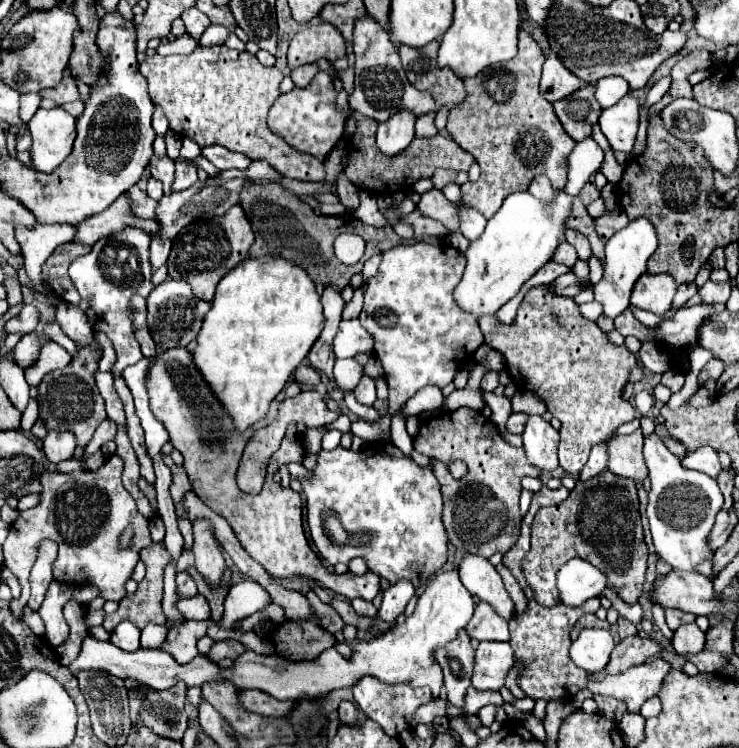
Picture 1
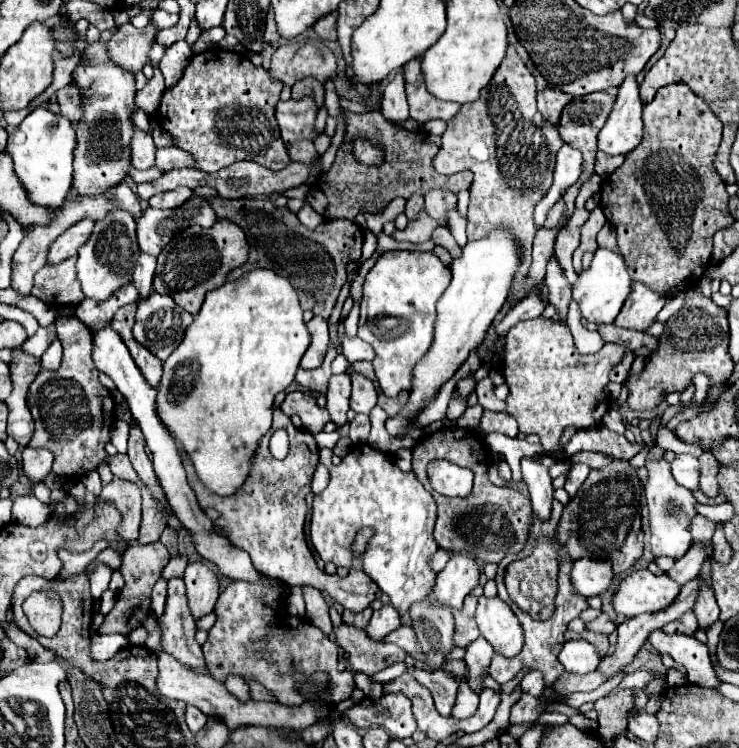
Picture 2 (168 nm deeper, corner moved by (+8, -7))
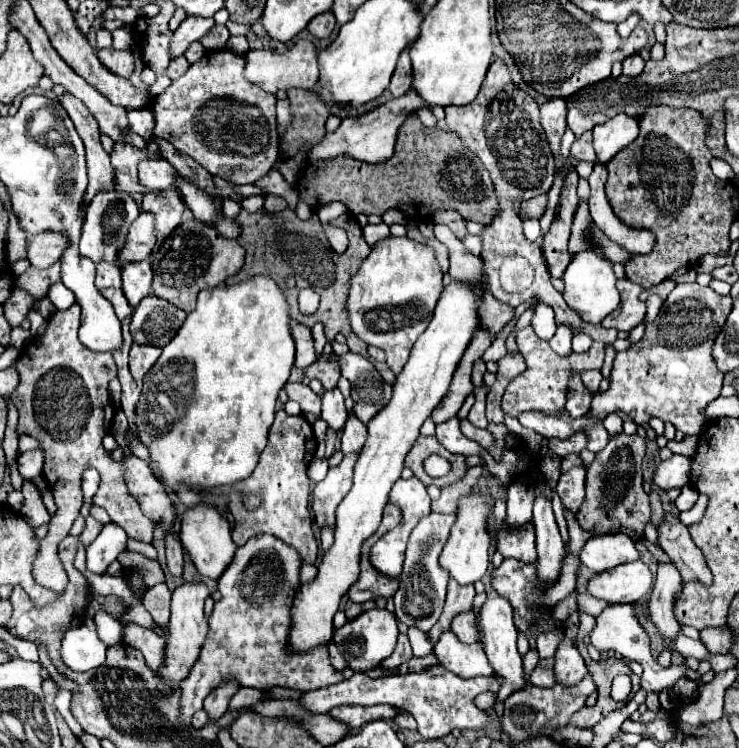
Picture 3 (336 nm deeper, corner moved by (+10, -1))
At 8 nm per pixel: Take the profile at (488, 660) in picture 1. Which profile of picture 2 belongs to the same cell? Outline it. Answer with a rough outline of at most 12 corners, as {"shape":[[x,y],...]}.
{"shape":[[476,639],[466,647],[468,685],[476,695],[484,687],[494,647]]}

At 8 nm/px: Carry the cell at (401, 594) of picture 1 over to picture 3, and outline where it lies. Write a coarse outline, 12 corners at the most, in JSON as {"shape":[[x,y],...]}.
{"shape":[[378,609],[336,629],[354,671],[376,669],[396,647],[396,617]]}

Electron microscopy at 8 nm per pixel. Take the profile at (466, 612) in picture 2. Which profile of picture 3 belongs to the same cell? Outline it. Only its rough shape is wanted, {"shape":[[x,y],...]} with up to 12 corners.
{"shape":[[448,581],[436,629],[450,629],[454,615],[472,609],[474,585]]}

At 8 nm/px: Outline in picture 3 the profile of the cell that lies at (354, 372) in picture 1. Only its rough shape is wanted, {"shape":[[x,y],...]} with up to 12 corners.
{"shape":[[338,389],[322,397],[320,419],[334,431],[346,423],[348,411]]}

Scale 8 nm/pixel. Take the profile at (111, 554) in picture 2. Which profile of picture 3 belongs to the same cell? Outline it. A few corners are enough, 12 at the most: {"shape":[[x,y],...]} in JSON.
{"shape":[[120,553],[122,565],[134,565],[144,573],[148,587],[164,583],[158,561],[140,553]]}

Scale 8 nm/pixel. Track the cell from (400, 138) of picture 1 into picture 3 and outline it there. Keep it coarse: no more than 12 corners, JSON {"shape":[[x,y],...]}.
{"shape":[[408,49],[400,53],[388,91],[402,97],[412,83]]}

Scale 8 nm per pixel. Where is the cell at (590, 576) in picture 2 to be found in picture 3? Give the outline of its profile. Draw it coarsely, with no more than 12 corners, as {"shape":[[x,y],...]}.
{"shape":[[628,535],[592,537],[580,563],[594,573],[638,561]]}

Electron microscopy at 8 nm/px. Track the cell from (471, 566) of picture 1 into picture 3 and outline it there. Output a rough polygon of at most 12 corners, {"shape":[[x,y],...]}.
{"shape":[[502,597],[480,609],[484,651],[498,700],[526,687],[518,629]]}

